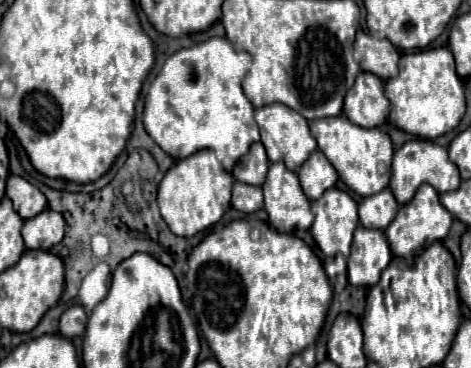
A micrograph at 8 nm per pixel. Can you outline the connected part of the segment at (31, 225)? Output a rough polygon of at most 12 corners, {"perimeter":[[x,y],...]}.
{"perimeter":[[53,209],[23,225],[27,249],[51,249],[65,235]]}

